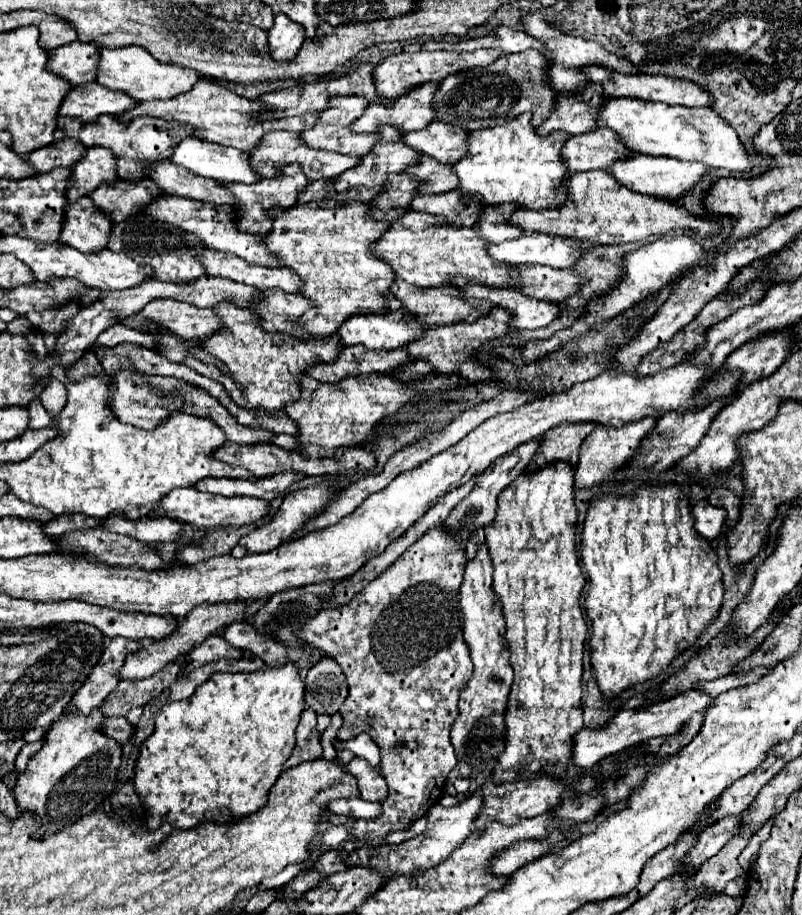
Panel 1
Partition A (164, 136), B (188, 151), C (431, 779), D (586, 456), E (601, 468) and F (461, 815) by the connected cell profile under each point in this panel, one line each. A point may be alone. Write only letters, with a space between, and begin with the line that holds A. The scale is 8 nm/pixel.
A
B
C
D E
F

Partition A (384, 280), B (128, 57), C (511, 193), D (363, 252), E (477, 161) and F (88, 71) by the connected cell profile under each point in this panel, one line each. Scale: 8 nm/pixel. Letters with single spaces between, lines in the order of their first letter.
A D
B
C E
F

